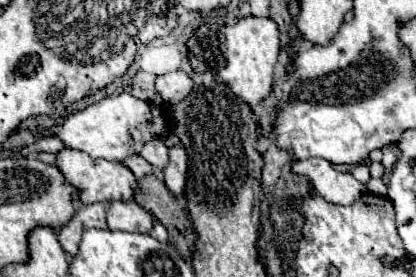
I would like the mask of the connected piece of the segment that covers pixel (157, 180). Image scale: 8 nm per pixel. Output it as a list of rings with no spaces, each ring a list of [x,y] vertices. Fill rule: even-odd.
[[[145,176],[135,190],[135,202],[151,212],[169,232],[169,242],[179,250],[185,260],[191,260],[197,232],[187,216],[185,200],[175,198],[161,176]]]

